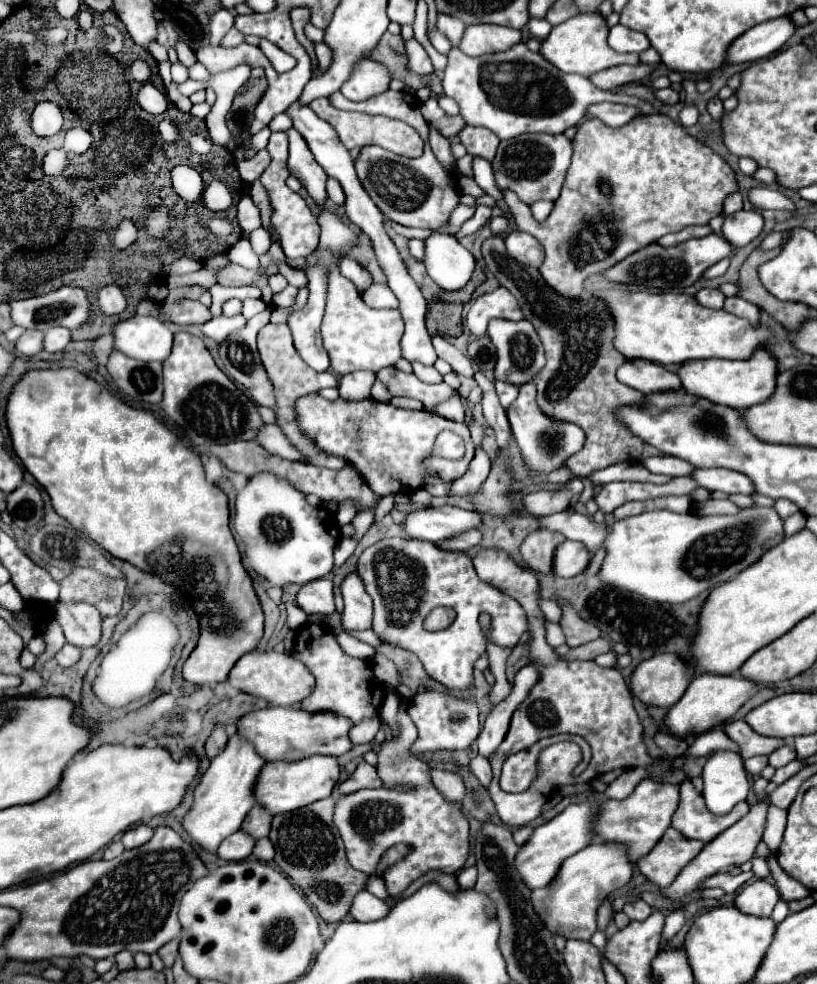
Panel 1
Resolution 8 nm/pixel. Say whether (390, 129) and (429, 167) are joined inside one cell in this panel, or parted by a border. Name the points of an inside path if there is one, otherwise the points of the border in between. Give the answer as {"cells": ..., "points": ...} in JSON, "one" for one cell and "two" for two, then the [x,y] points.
{"cells":"two","points":[[359,150],[365,146],[375,145],[389,150],[389,152],[396,155],[416,158],[423,155],[424,143]]}

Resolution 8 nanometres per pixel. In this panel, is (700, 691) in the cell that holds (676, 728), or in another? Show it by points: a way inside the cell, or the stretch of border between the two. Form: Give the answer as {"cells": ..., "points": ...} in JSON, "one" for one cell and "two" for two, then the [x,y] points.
{"cells":"one","points":[[695,707]]}

